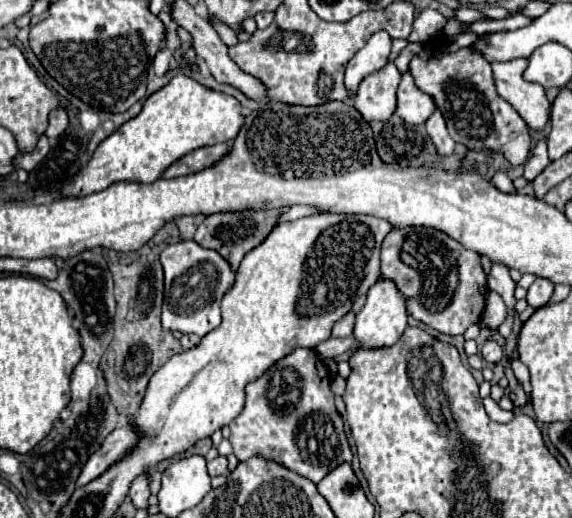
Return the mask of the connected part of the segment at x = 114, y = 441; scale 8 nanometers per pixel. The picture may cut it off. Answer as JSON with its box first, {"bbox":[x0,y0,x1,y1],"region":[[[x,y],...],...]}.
{"bbox":[79,424,139,486],"region":[[[131,424],[113,430],[101,444],[101,448],[89,456],[87,464],[83,464],[83,472],[79,474],[79,486],[95,480],[95,476],[101,476],[115,460],[121,460],[131,448],[135,448],[139,440],[139,434],[131,428]]]}

